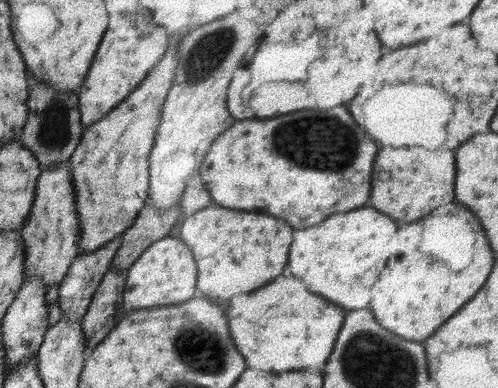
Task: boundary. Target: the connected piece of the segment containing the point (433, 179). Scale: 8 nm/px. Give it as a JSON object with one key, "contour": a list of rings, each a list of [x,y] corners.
{"contour":[[[384,147],[374,165],[372,205],[390,217],[412,223],[434,209],[454,201],[456,155],[454,151],[428,151],[422,147]]]}

